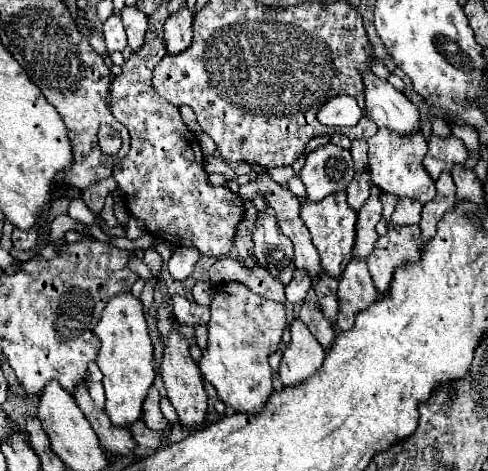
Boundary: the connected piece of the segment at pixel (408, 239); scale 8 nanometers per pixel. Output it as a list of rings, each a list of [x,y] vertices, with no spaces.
[[[392,222],[386,224],[388,234],[378,238],[374,244],[374,252],[366,258],[368,270],[372,274],[374,286],[380,294],[388,292],[394,270],[404,262],[416,262],[420,258],[420,226],[396,226]]]

